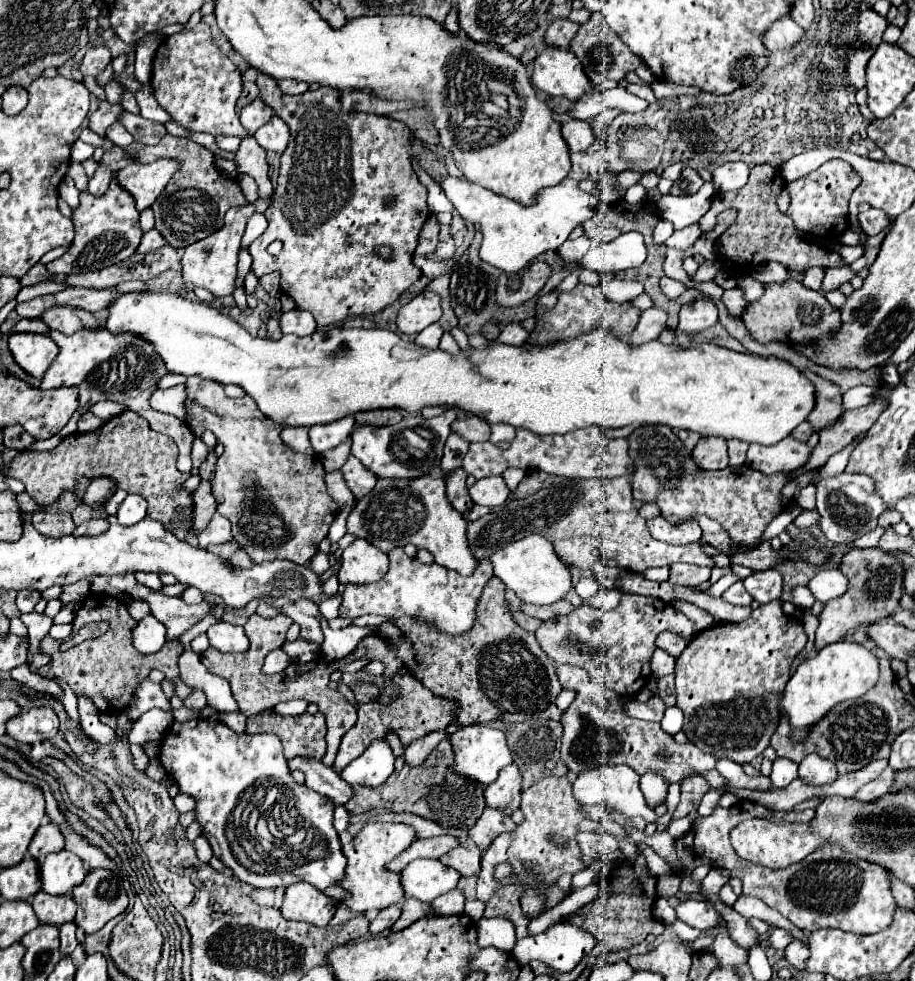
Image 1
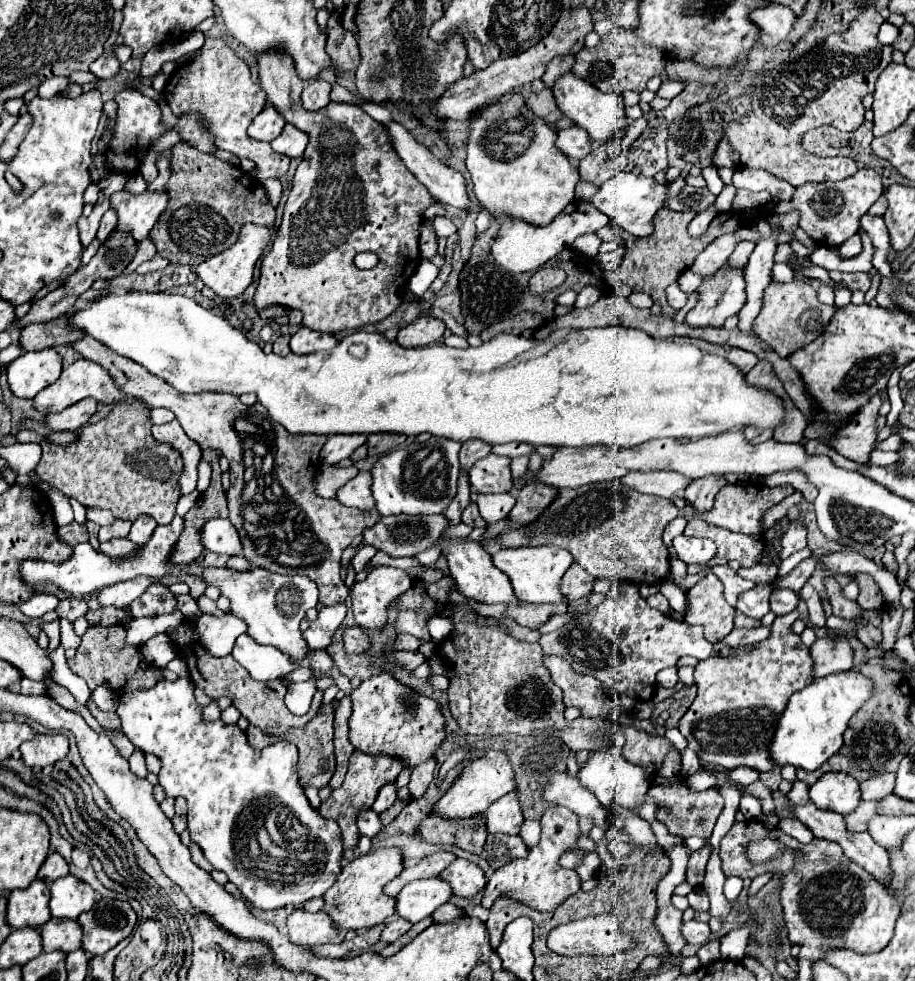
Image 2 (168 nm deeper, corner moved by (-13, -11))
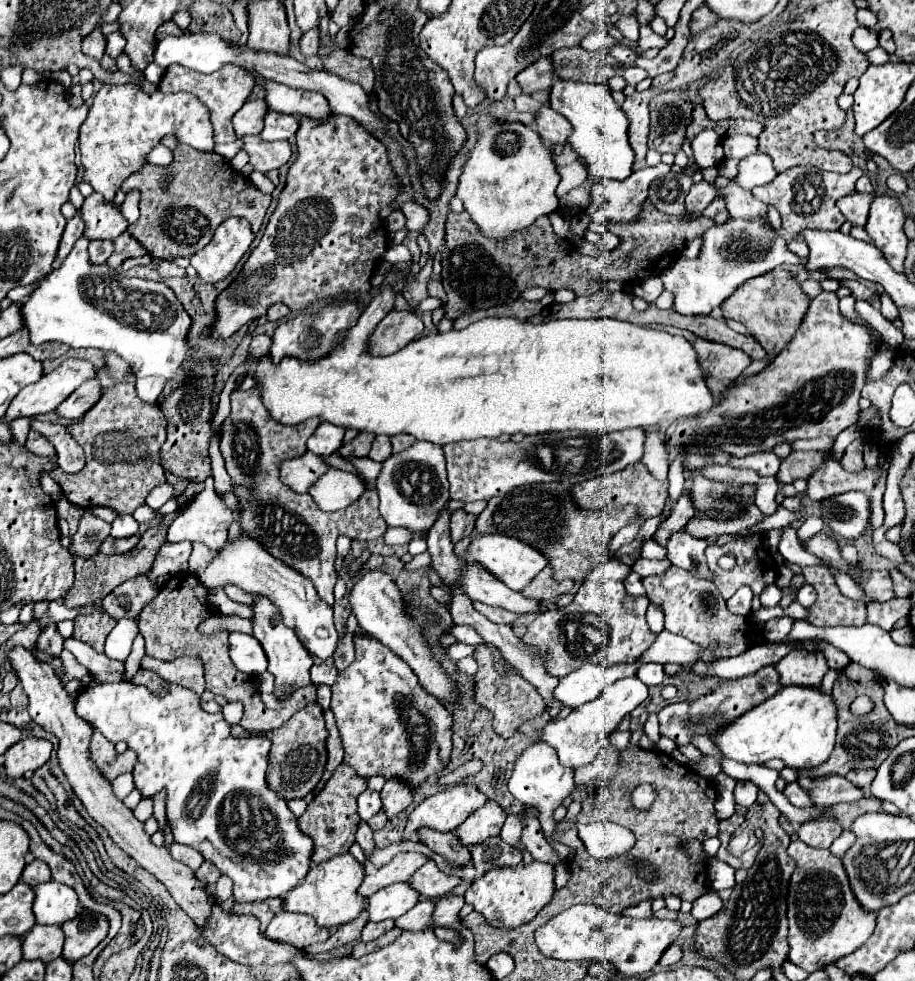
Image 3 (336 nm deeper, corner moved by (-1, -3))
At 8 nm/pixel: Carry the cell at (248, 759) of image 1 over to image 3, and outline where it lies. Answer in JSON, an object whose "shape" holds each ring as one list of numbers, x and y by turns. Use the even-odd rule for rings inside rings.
{"shape":[[90,682,90,686,84,686,82,692,76,696,76,706,74,706,76,714,84,720,88,720,88,724,92,724,96,730,100,730,112,744,124,740,128,744,130,750,136,752,138,760,132,768,132,776,134,776,134,786,136,790,142,794,142,798,152,798,156,792,166,790,166,820,170,824,174,842,178,844,186,844,194,850,198,850,204,860,216,864,216,868,226,874,228,878,232,878,234,882,234,900,236,902,258,902,258,900,266,900,266,898,282,898,286,892,290,892,300,880,304,880,304,876,310,870,310,856,312,856,312,840,300,832,296,818,292,816,292,812,288,810,286,800,282,800,280,796,276,796,268,784,266,784,266,766,268,766,268,752,270,752,270,740,264,736,256,736,256,738,232,738,230,736,230,724,224,720,224,716,218,714,208,714,200,708,200,696,190,692,188,688,182,686,170,686,170,692,166,696,154,696,152,692,148,692,148,688,144,686,136,686,132,682,116,682,116,684,100,684,100,682]]}

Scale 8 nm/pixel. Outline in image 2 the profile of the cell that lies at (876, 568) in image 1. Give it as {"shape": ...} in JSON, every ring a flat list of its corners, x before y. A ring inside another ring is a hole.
{"shape":[[824,636,818,638,810,646,810,654,814,658,814,678,822,678,828,674,844,672,852,668,854,650,844,636]]}

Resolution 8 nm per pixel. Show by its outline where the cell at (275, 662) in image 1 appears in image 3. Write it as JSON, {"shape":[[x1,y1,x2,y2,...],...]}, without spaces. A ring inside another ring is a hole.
{"shape":[[328,662,314,664,310,668,310,674,312,674,312,682,316,686,332,686,334,680,338,678,338,670,332,664,328,664]]}

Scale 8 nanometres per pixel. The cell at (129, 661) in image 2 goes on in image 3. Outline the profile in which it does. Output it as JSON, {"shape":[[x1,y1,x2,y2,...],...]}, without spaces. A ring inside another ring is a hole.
{"shape":[[102,608,74,618,74,638,90,644,96,652,104,652,104,640,110,630,116,626,116,620,110,618]]}

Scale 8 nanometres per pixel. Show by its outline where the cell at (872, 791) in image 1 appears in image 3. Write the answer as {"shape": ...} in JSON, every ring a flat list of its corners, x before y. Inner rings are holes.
{"shape":[[810,820,798,830,798,838,812,848,828,848,840,834,842,828,834,820]]}

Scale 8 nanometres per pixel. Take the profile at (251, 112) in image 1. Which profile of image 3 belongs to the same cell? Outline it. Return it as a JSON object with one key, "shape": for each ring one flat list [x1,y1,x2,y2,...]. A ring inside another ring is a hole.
{"shape":[[248,100,232,118,236,136,258,134,264,128,266,112,268,112,268,106,264,100]]}

